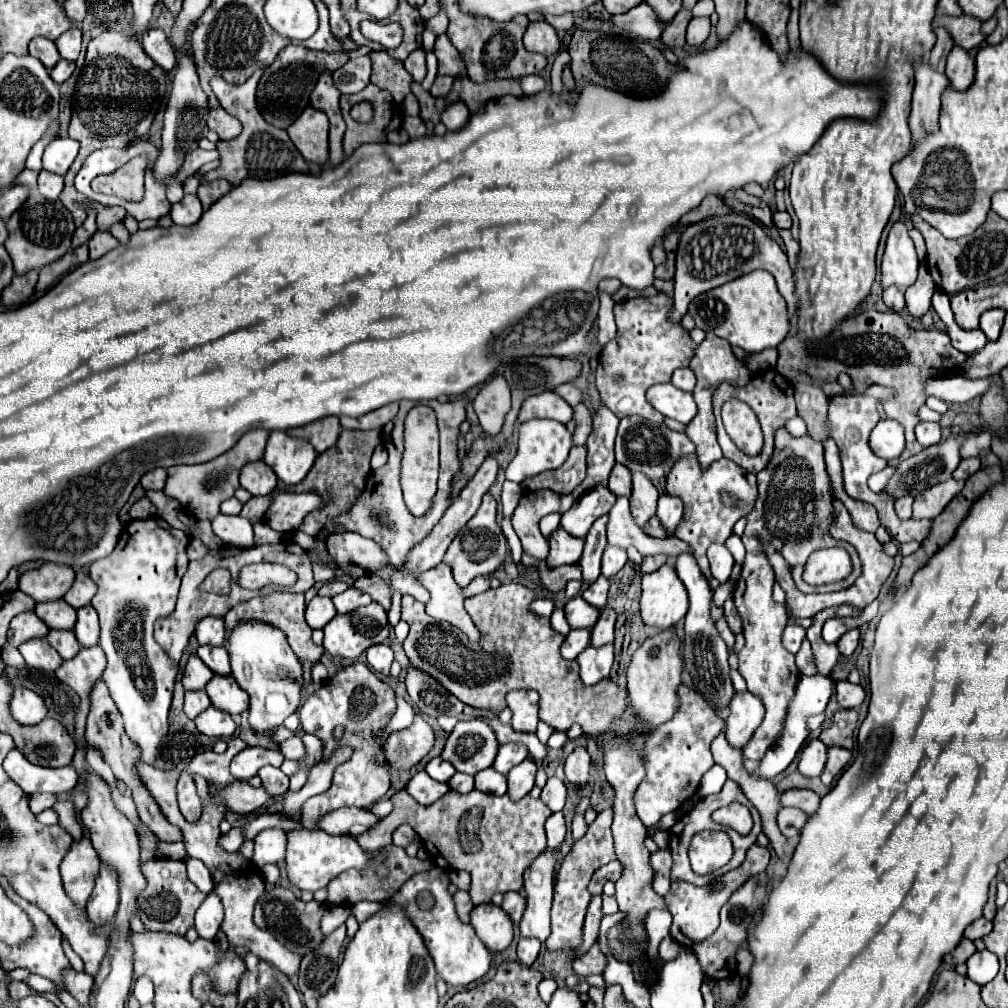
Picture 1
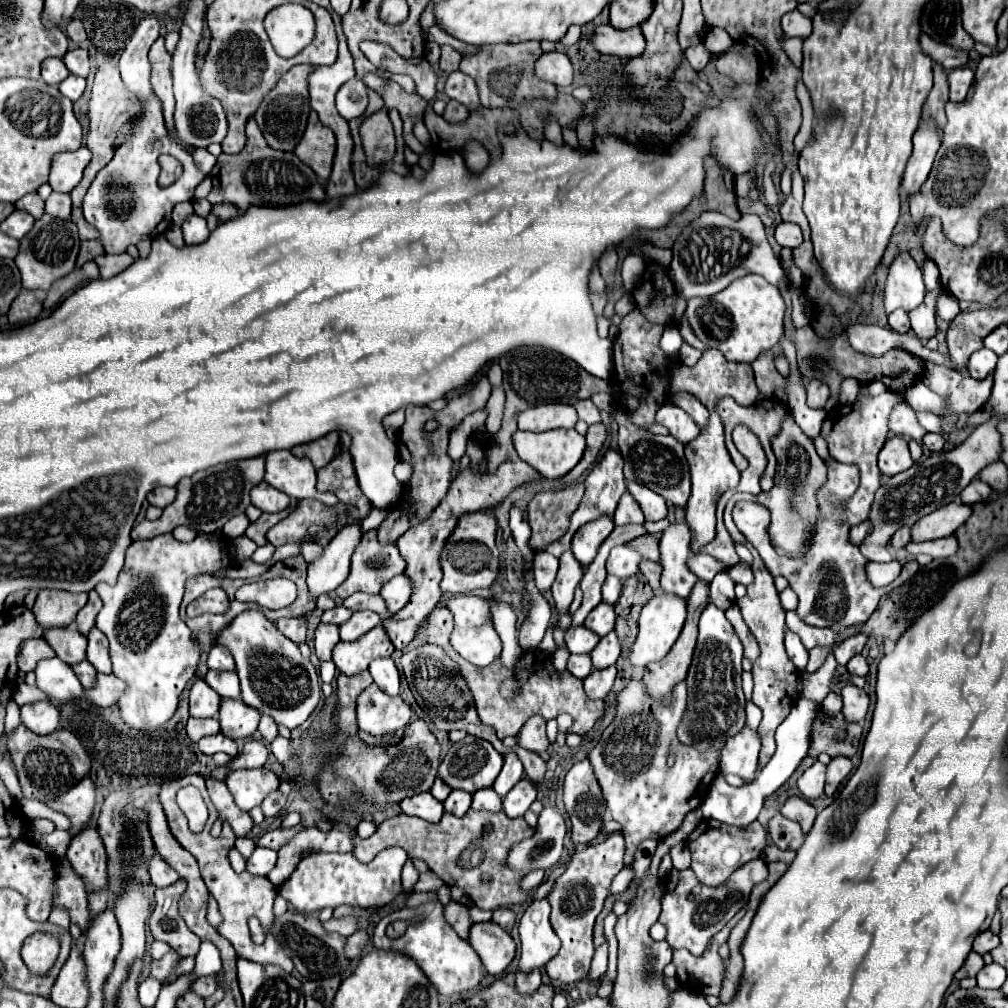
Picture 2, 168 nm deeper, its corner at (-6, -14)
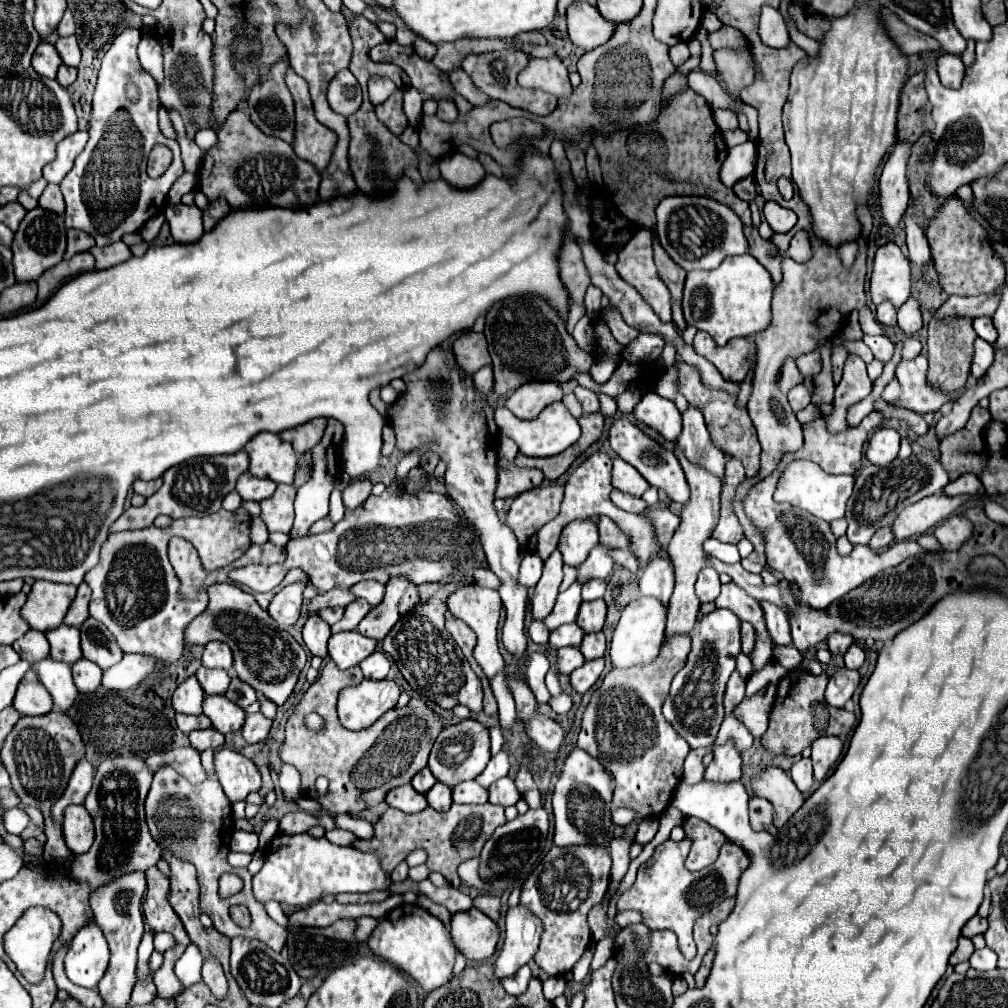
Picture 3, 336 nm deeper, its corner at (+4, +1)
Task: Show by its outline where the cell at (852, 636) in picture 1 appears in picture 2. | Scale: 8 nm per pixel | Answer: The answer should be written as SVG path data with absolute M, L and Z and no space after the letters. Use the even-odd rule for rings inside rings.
M856 655L856 657L852 657L852 659L850 659L850 663L846 665L846 669L848 669L848 673L850 673L850 675L866 677L870 667L868 667L868 663L866 663L866 659L864 659L862 655Z

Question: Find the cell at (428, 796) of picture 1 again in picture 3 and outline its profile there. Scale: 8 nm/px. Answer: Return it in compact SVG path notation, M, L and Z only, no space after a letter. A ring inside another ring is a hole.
M412 784L398 786L386 794L386 802L392 808L398 808L402 812L422 812L428 806L428 800L424 794L416 792Z

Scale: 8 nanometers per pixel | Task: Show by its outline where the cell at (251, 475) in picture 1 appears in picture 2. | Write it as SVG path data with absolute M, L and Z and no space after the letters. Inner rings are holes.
M266 481L256 485L250 491L250 497L252 497L252 505L262 509L264 513L280 513L290 505L290 497L286 493L280 493L278 489L270 487Z

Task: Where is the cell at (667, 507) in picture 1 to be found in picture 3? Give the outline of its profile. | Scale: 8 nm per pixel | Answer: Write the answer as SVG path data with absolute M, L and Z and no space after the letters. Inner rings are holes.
M654 554L640 576L640 592L668 604L674 590L674 566L670 558Z

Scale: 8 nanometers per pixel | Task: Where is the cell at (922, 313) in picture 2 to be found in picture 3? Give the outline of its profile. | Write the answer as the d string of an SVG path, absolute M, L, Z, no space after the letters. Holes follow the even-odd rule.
M908 298L900 308L898 308L898 326L906 334L916 334L922 328L922 310L916 298Z

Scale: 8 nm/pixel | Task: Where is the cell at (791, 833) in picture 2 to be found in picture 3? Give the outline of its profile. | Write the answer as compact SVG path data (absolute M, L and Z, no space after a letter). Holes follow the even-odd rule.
M766 798L750 800L750 824L754 830L766 830L774 822L774 806Z

